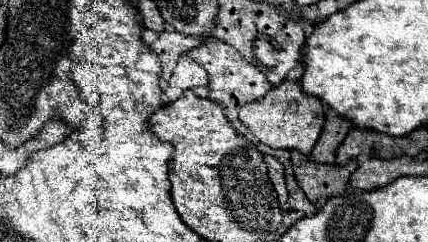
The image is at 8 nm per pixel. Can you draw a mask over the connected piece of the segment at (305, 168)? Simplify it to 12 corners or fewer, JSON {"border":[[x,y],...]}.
{"border":[[291,151],[299,187],[313,203],[345,195],[357,161],[315,163]]}

